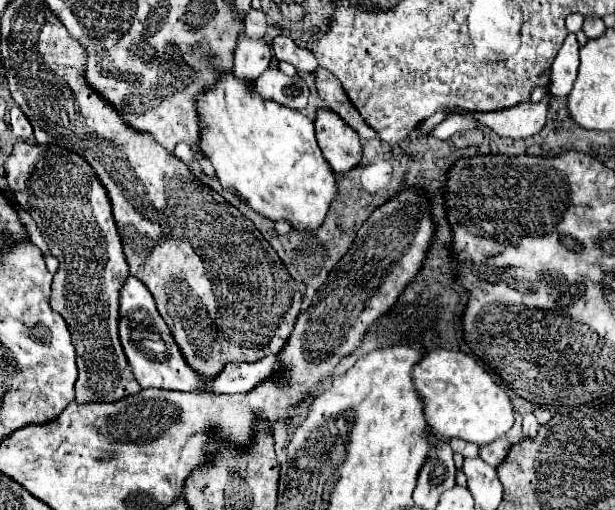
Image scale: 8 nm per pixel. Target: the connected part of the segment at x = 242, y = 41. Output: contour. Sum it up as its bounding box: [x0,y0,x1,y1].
[233,31,271,83]

